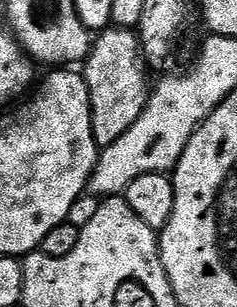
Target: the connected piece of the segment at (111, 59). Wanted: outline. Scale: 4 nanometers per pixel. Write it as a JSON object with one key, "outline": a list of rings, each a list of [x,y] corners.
{"outline":[[[111,27],[97,34],[90,55],[84,62],[84,76],[90,92],[92,135],[98,146],[105,147],[116,143],[116,139],[120,139],[120,135],[124,135],[124,131],[128,131],[128,127],[132,127],[132,123],[136,123],[136,119],[140,119],[152,92],[151,82],[146,82],[146,73],[148,74],[148,66],[143,60],[137,32]]]}

